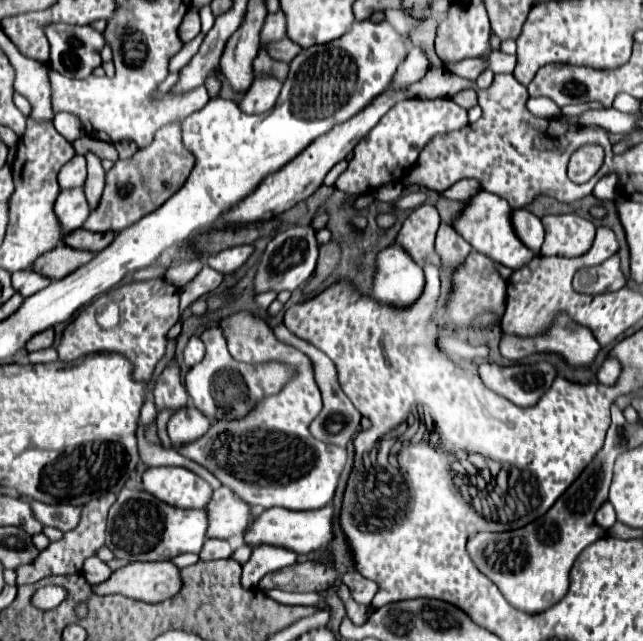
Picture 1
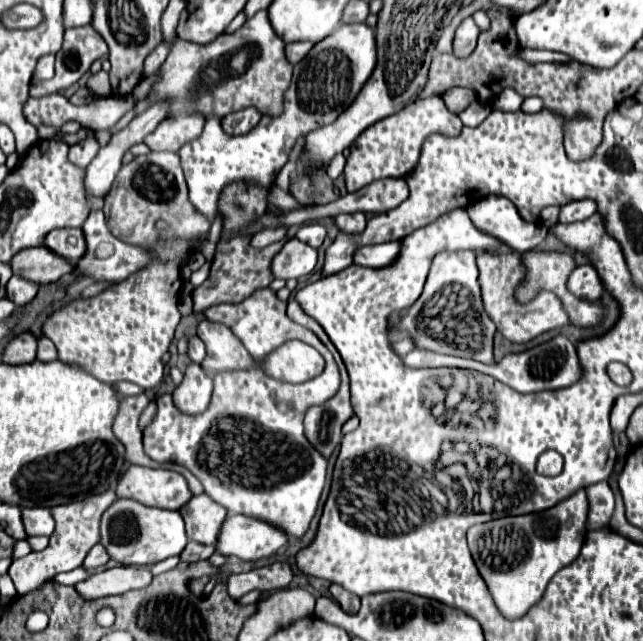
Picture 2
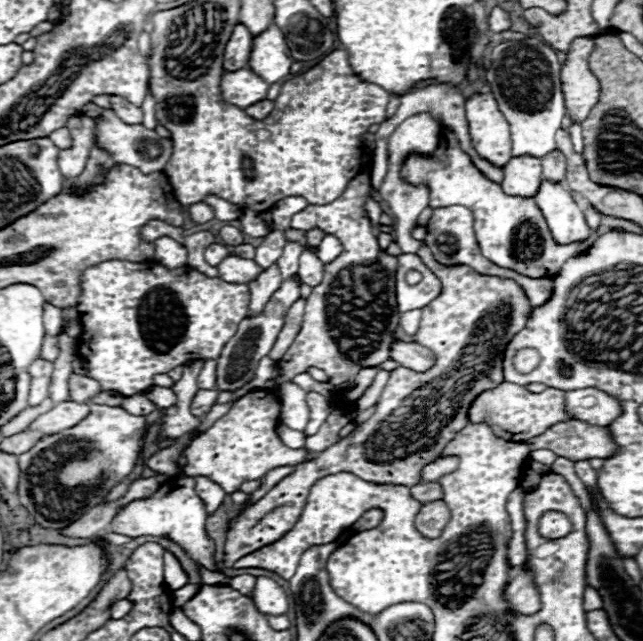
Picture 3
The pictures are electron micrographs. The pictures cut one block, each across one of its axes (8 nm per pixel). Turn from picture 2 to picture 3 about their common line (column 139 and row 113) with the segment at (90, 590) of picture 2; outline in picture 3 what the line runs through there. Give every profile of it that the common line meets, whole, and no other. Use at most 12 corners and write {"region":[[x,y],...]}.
{"region":[[578,38],[560,70],[566,114],[586,120],[600,84],[588,70],[594,38]]}

